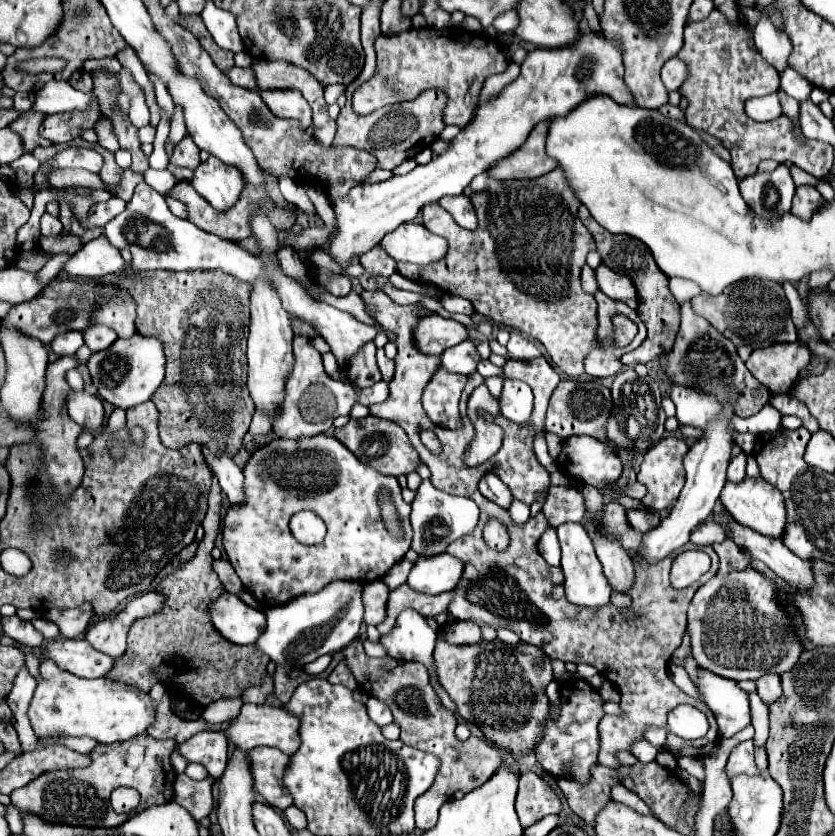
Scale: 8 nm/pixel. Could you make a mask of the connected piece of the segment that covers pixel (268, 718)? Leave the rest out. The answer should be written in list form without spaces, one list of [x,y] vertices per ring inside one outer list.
[[[243,704],[239,716],[221,732],[233,742],[235,748],[245,752],[257,746],[273,746],[291,756],[299,748],[299,720],[283,708],[273,708],[269,704]]]

